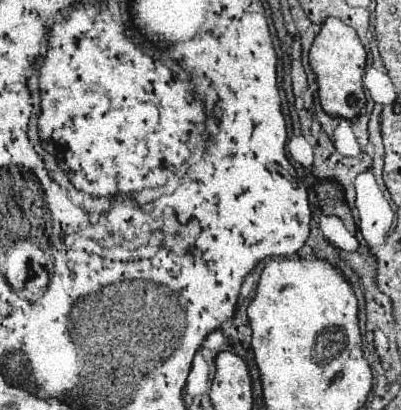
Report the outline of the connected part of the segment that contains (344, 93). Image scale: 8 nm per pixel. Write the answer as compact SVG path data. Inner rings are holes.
M328 18L322 26L322 32L316 36L314 46L310 50L310 64L318 74L320 82L320 106L326 114L338 116L344 120L354 120L364 104L364 90L362 90L362 76L366 68L366 50L356 34L354 28L344 24L342 20Z

